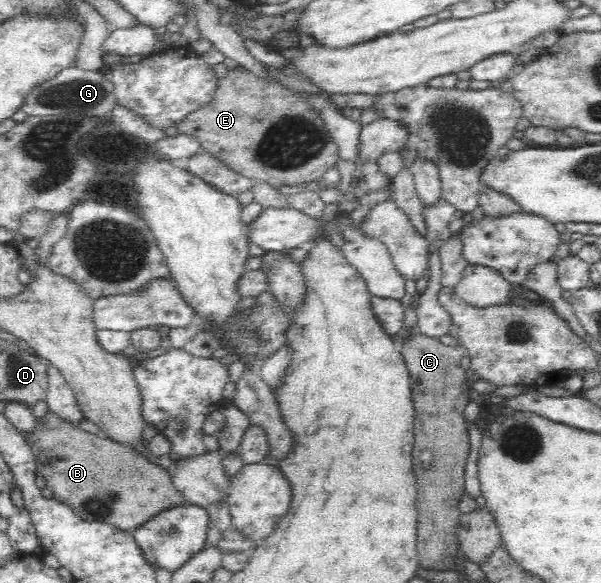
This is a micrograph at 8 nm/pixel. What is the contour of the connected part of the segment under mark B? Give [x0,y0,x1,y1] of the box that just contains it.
[22,412,186,532]

